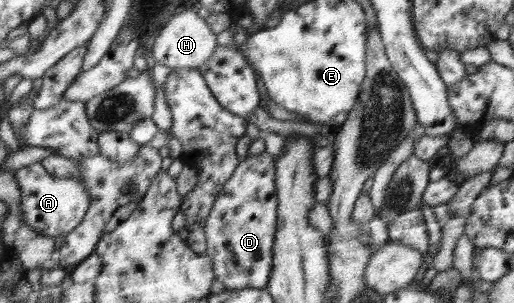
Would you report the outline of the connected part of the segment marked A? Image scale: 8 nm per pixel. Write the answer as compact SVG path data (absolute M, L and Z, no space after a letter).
M38 163L16 172L23 191L23 204L17 215L43 236L55 239L58 247L76 226L81 224L90 205L87 185L79 177L54 177L45 165Z

